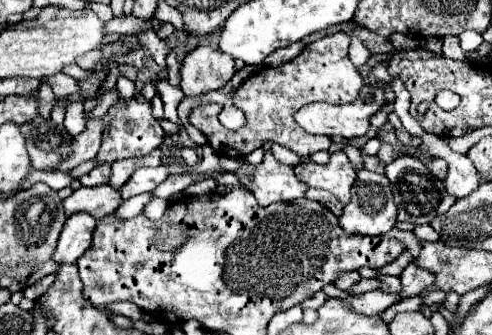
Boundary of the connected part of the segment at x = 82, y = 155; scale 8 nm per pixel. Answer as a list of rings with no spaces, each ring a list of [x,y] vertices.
[[[88,119],[86,123],[86,131],[82,131],[78,135],[78,139],[74,139],[74,145],[72,145],[72,157],[64,163],[60,163],[60,171],[70,171],[74,169],[76,165],[80,165],[82,161],[88,161],[88,159],[94,159],[98,149],[100,149],[100,143],[102,143],[102,131],[104,131],[104,119]]]

